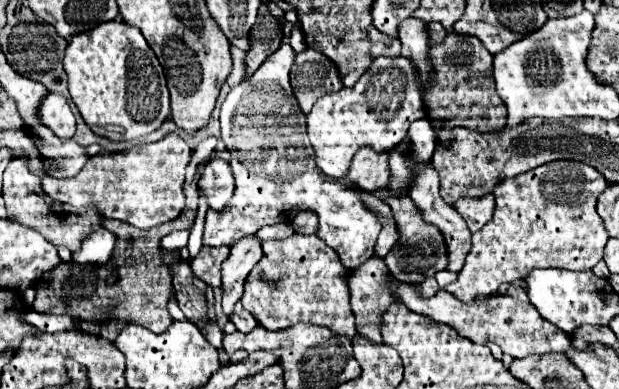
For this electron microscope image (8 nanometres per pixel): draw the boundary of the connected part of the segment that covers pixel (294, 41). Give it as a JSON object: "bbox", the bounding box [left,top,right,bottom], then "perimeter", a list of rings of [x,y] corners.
{"bbox":[288,23,306,55],"perimeter":[[[296,23],[296,31],[292,31],[292,33],[290,33],[288,43],[290,43],[290,47],[294,49],[294,53],[296,53],[296,55],[298,55],[298,53],[302,53],[302,51],[306,49],[306,45],[304,45],[304,31],[300,29],[300,25],[298,25],[298,23]]]}

